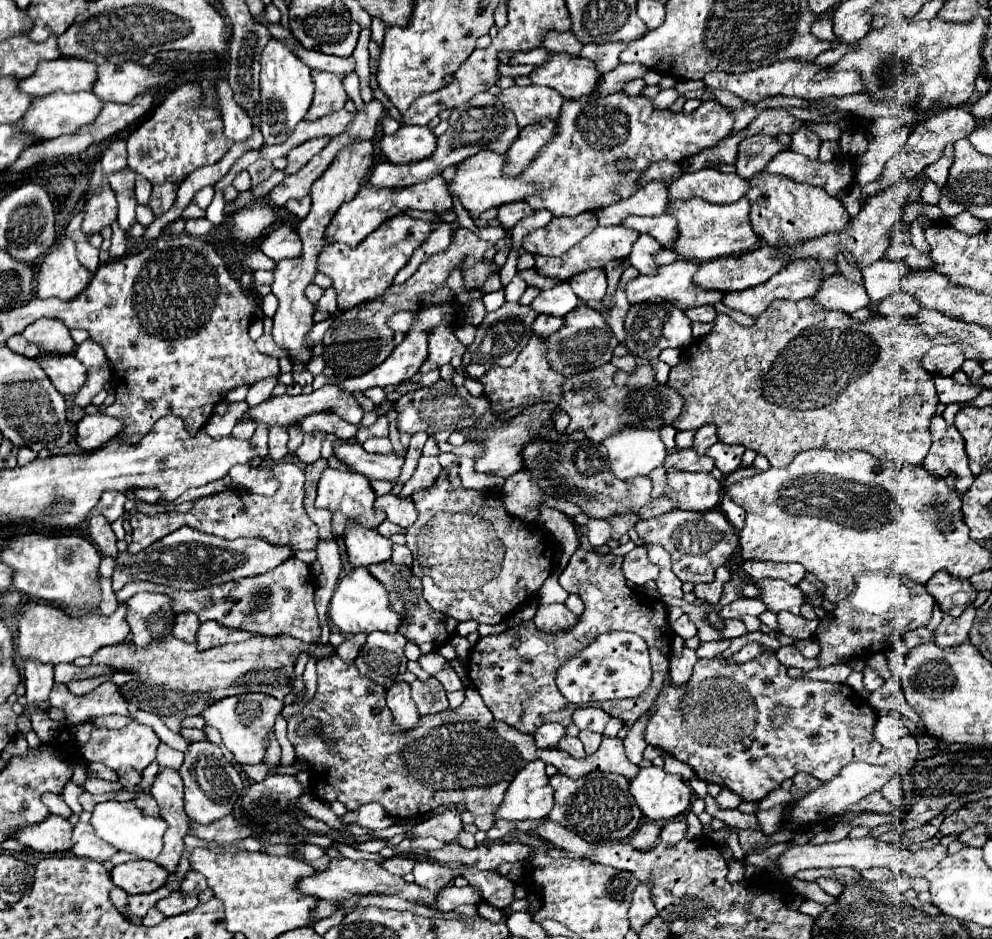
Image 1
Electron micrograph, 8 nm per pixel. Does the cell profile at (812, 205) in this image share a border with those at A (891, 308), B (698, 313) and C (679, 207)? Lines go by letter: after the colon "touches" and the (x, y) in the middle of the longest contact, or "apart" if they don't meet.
A: apart
B: apart
C: touches (750, 219)

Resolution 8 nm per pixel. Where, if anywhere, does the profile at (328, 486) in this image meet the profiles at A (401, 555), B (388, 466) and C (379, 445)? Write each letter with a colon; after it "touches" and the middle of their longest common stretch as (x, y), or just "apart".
A: apart
B: touches (361, 474)
C: apart

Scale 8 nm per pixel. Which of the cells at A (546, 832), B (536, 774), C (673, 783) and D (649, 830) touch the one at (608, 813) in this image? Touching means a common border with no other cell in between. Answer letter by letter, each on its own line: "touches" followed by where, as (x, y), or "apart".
A: touches (571, 831)
B: touches (553, 796)
C: touches (636, 802)
D: touches (636, 829)

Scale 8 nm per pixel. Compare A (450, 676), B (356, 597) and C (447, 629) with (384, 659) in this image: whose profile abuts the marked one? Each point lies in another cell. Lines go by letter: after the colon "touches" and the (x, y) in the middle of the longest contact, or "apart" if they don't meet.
A: apart
B: touches (382, 631)
C: touches (403, 635)

